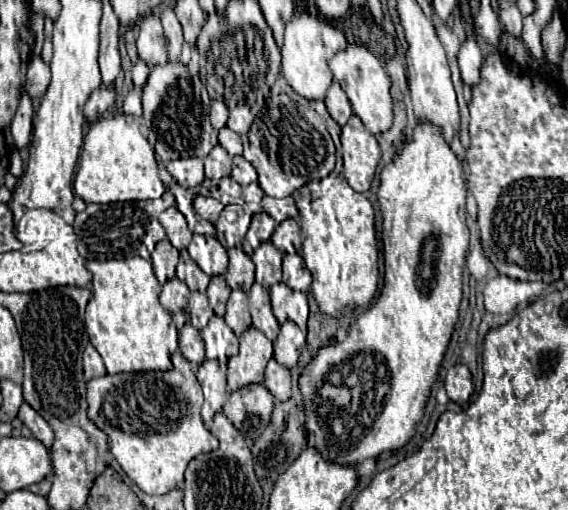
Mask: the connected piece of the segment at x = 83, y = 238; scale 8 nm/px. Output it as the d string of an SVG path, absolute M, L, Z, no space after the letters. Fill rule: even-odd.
M132 201L110 205L86 205L74 219L74 233L78 237L78 251L84 259L124 259L138 255L138 247L144 243L148 225L168 205L162 201Z

